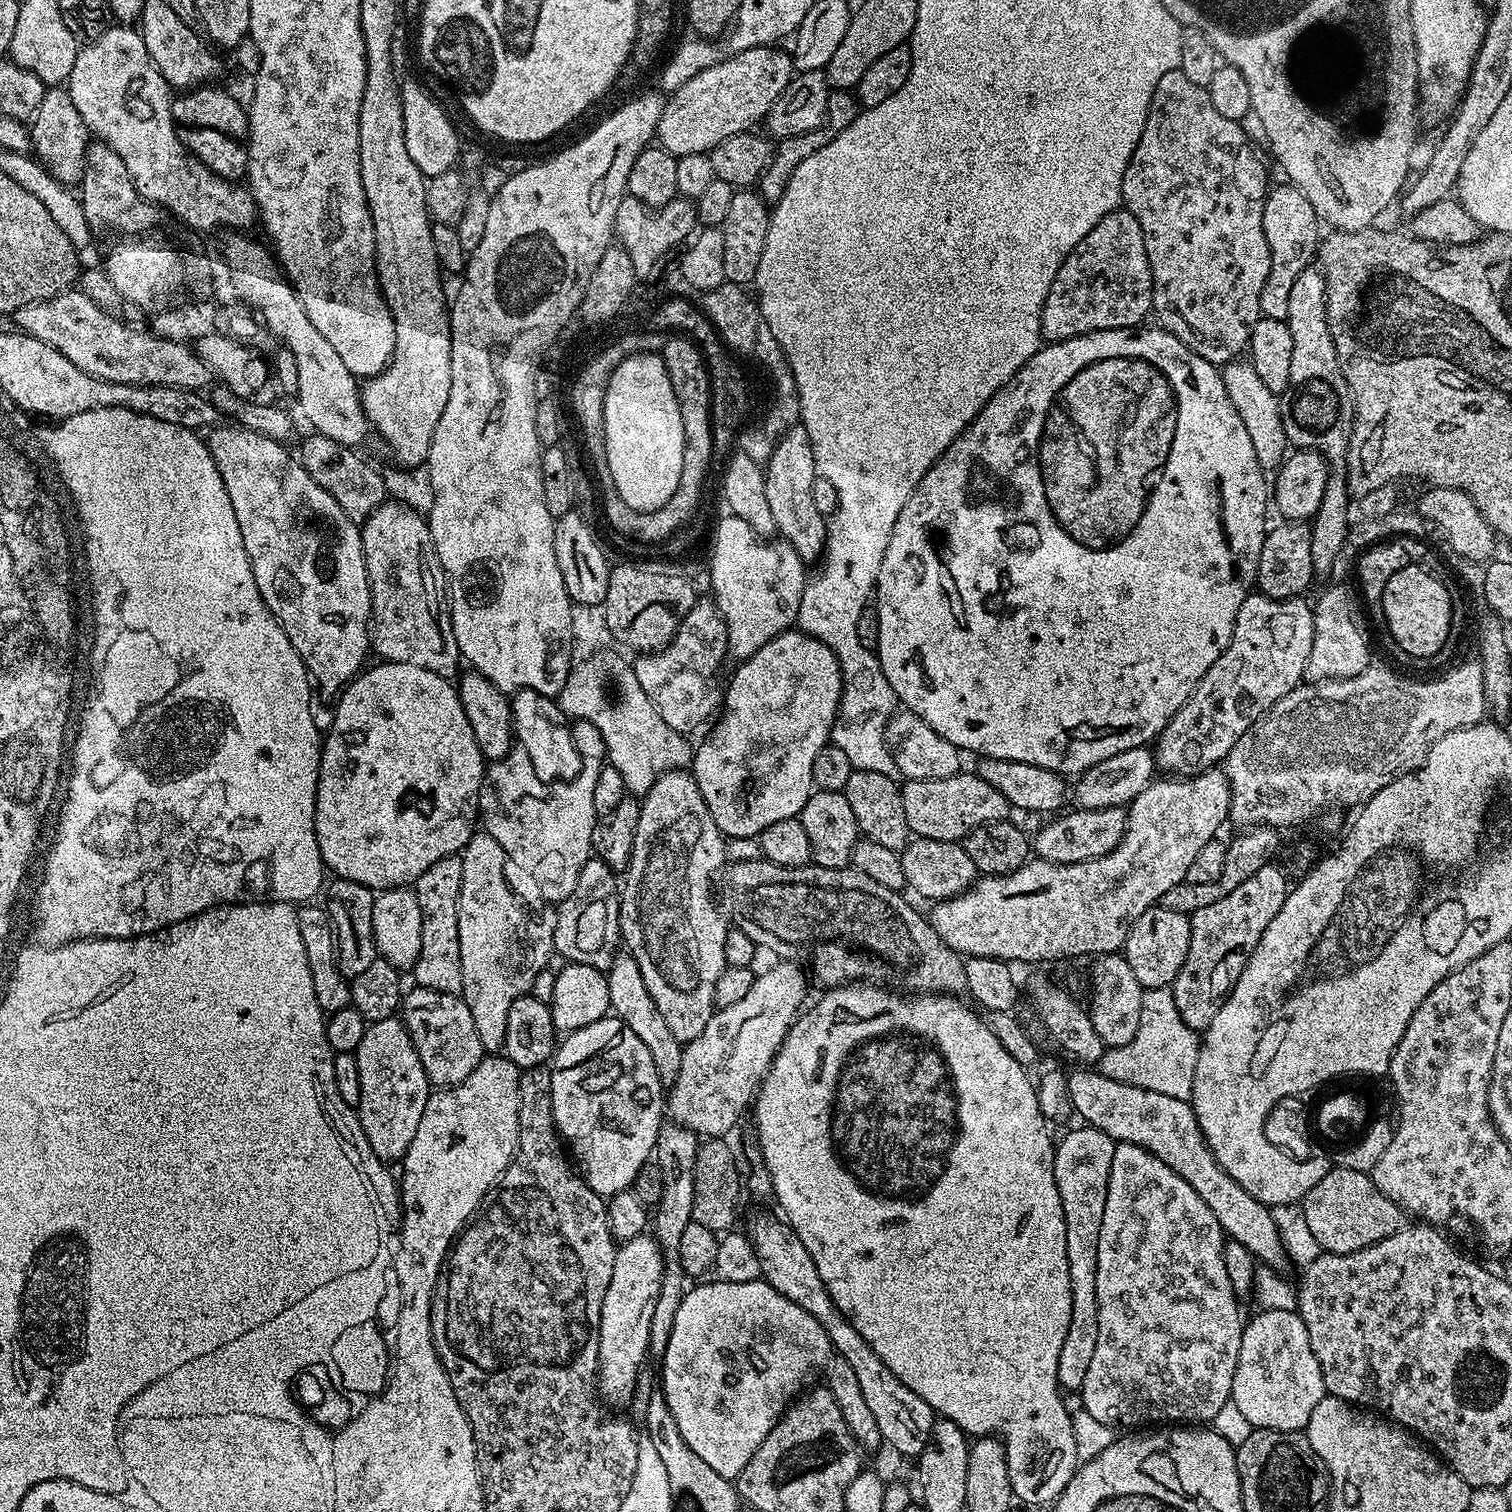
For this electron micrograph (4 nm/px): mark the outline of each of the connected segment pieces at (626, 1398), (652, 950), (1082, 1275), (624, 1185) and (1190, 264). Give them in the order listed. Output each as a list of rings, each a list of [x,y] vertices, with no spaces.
[[[641,1234],[623,1241],[617,1247],[614,1258],[614,1274],[610,1274],[610,1286],[606,1286],[606,1298],[602,1298],[600,1315],[600,1374],[598,1391],[605,1405],[628,1406],[634,1394],[635,1380],[649,1357],[650,1317],[658,1303],[658,1290],[662,1290],[664,1256],[651,1235]]]
[[[673,770],[670,772],[664,772],[660,777],[654,782],[654,786],[650,786],[648,793],[640,800],[640,813],[638,814],[638,830],[634,830],[634,846],[632,847],[632,857],[628,863],[627,868],[623,869],[622,872],[622,883],[620,884],[620,934],[622,937],[622,944],[627,951],[631,952],[632,956],[638,962],[638,970],[642,970],[642,978],[646,982],[646,990],[650,990],[650,998],[654,998],[654,1006],[658,1010],[658,1014],[662,1014],[662,1019],[665,1020],[666,1026],[670,1026],[670,1034],[674,1034],[674,1038],[678,1038],[681,1042],[687,1042],[698,1038],[698,1034],[702,1034],[702,1030],[706,1030],[706,1022],[710,1022],[712,1013],[716,1008],[716,999],[714,998],[714,988],[718,982],[720,975],[724,973],[726,967],[726,961],[724,959],[724,947],[726,946],[726,938],[728,937],[728,930],[730,927],[729,921],[726,919],[724,921],[724,916],[722,913],[716,909],[716,904],[712,901],[712,875],[716,871],[723,869],[726,864],[726,840],[720,831],[720,827],[714,822],[714,818],[710,814],[710,810],[706,806],[706,802],[702,798],[702,794],[698,790],[696,785],[696,779],[692,777],[691,771],[688,770]]]
[[[1079,1126],[1064,1137],[1059,1137],[1054,1154],[1054,1182],[1058,1186],[1058,1198],[1062,1198],[1062,1214],[1066,1222],[1066,1258],[1070,1262],[1070,1330],[1066,1330],[1066,1339],[1062,1342],[1062,1351],[1058,1354],[1058,1382],[1065,1393],[1079,1393],[1082,1382],[1086,1382],[1086,1373],[1094,1358],[1094,1349],[1098,1342],[1098,1230],[1102,1230],[1102,1213],[1106,1211],[1106,1190],[1110,1182],[1110,1162],[1114,1162],[1114,1150],[1117,1141],[1111,1140],[1102,1130]]]
[[[607,1014],[598,1021],[590,1022],[590,1024],[584,1028],[569,1031],[567,1035],[559,1041],[558,1047],[550,1061],[550,1067],[552,1069],[552,1120],[556,1123],[561,1141],[566,1142],[566,1148],[570,1153],[571,1159],[578,1165],[579,1175],[584,1177],[584,1181],[586,1181],[598,1195],[605,1198],[611,1198],[620,1192],[629,1191],[634,1182],[634,1178],[638,1174],[638,1170],[642,1170],[642,1166],[649,1163],[650,1157],[653,1155],[656,1139],[658,1138],[658,1130],[661,1126],[659,1119],[648,1120],[650,1057],[646,1046],[642,1046],[642,1038],[638,1038],[638,1034],[634,1034],[634,1030],[630,1030],[630,1026],[626,1026],[621,1020],[616,1019],[615,1015]]]
[[[1180,71],[1162,74],[1158,86],[1154,86],[1154,98],[1150,98],[1150,110],[1146,114],[1146,126],[1142,130],[1142,138],[1126,166],[1126,174],[1122,178],[1122,204],[1134,218],[1138,218],[1138,226],[1142,226],[1142,234],[1146,242],[1146,258],[1150,262],[1152,275],[1152,312],[1157,316],[1159,327],[1174,334],[1194,354],[1206,358],[1206,362],[1223,366],[1239,357],[1240,351],[1249,347],[1252,338],[1252,327],[1261,319],[1260,299],[1262,286],[1266,286],[1266,274],[1270,274],[1270,246],[1266,242],[1266,234],[1262,230],[1262,210],[1264,200],[1268,197],[1270,187],[1269,169],[1260,161],[1257,149],[1249,140],[1240,121],[1231,120],[1221,115],[1211,102],[1207,88],[1198,86],[1198,82],[1190,82],[1186,74]]]

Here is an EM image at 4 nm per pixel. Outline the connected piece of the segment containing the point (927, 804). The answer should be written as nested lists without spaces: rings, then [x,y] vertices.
[[[961,770],[950,778],[922,778],[904,780],[900,784],[902,802],[906,806],[920,804],[919,835],[935,840],[963,841],[975,828],[995,820],[1006,820],[1010,816],[1010,805],[994,786],[982,782],[975,771]]]

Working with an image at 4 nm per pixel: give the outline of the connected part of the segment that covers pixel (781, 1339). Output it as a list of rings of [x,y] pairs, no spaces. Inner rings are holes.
[[[719,1278],[713,1279],[713,1284],[700,1282],[697,1288],[689,1287],[682,1298],[682,1306],[678,1306],[678,1314],[674,1314],[674,1330],[670,1330],[670,1342],[666,1346],[662,1357],[664,1363],[664,1385],[662,1391],[666,1398],[666,1404],[670,1406],[670,1414],[674,1414],[674,1422],[678,1422],[678,1434],[686,1440],[686,1446],[702,1458],[702,1462],[710,1465],[710,1470],[718,1470],[722,1478],[735,1481],[740,1472],[754,1458],[754,1450],[762,1446],[766,1434],[774,1430],[774,1426],[780,1421],[781,1416],[788,1410],[788,1405],[793,1403],[807,1389],[813,1385],[816,1378],[823,1373],[825,1365],[831,1360],[834,1349],[829,1341],[829,1336],[808,1311],[802,1310],[794,1302],[790,1302],[784,1295],[780,1294],[763,1279],[754,1282],[726,1282]]]

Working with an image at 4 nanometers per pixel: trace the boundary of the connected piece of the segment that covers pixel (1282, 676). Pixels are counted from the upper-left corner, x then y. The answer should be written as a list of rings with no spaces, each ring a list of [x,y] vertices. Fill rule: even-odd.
[[[1249,594],[1246,602],[1238,610],[1238,618],[1234,622],[1234,634],[1226,646],[1226,650],[1206,670],[1202,682],[1190,694],[1190,698],[1174,714],[1174,718],[1164,727],[1154,744],[1156,767],[1161,773],[1171,774],[1176,778],[1196,776],[1207,768],[1215,768],[1230,754],[1234,742],[1246,734],[1246,730],[1261,714],[1268,712],[1290,690],[1304,680],[1306,658],[1310,658],[1310,646],[1314,642],[1314,622],[1312,608],[1304,598],[1291,600],[1275,600],[1263,594]]]

